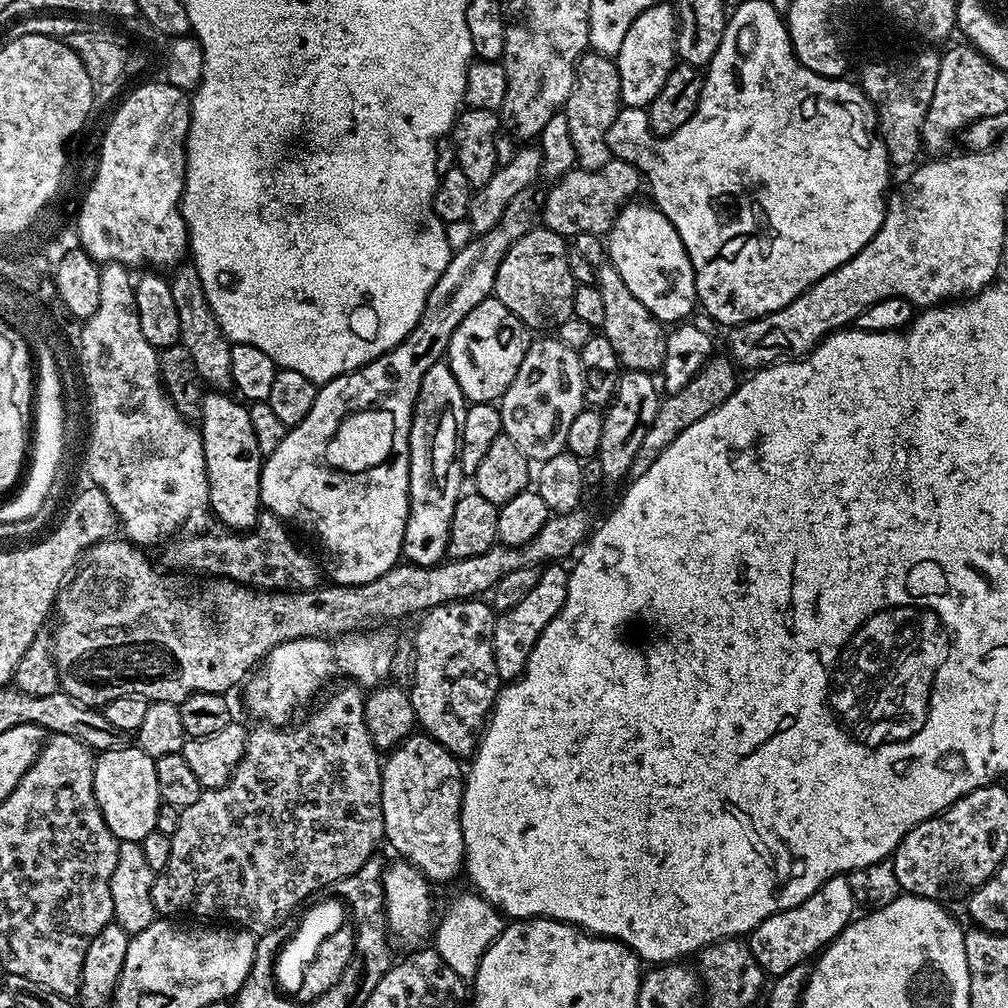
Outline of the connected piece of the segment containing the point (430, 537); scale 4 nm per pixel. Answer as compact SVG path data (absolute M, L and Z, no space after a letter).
M446 362L430 366L426 374L422 374L422 386L418 390L416 405L412 411L410 426L410 506L408 521L404 527L403 559L409 564L430 566L439 564L448 556L448 539L450 538L450 522L454 518L454 506L461 498L460 479L460 426L466 414L469 401L464 399L462 386L458 386L458 378L450 370Z

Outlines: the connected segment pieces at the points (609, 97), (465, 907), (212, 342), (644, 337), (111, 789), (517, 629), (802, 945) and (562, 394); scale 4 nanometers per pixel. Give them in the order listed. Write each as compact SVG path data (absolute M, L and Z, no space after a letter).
M585 51L576 64L576 84L562 111L570 130L570 142L574 142L576 163L587 172L602 170L606 162L614 159L612 151L606 146L606 130L610 130L610 122L614 122L621 107L620 79L615 59L596 51Z
M469 893L470 894L464 894L458 897L449 906L441 922L439 919L437 928L434 932L434 947L436 952L442 960L446 962L446 964L466 982L470 982L475 979L482 955L484 955L492 942L500 936L502 930L506 926L505 917L499 909L493 907L493 905L479 893Z
M191 262L181 263L171 273L170 283L174 294L174 306L178 309L180 343L186 350L190 350L190 358L194 358L194 366L198 370L201 381L212 390L231 389L230 350L232 344L224 331L220 329L218 318L204 293L202 278L198 274L196 265Z
M605 262L595 269L595 285L602 294L602 303L606 310L606 318L602 325L602 334L614 346L614 354L620 359L625 369L633 368L639 372L659 373L666 358L666 328L653 316L634 294L630 294L630 286L622 282L622 274L611 262Z
M139 746L115 748L96 756L94 794L102 810L106 826L116 835L117 841L144 840L146 834L156 831L156 819L162 803L158 794L156 761Z
M560 562L549 563L541 571L534 590L530 590L530 594L526 594L526 598L522 598L518 606L497 615L492 645L494 646L494 662L498 666L501 681L511 682L522 675L542 630L546 630L546 626L550 626L550 622L562 610L568 593L569 573L569 569L563 568L564 566Z
M847 875L830 878L806 902L798 902L798 906L790 906L790 910L782 910L770 918L766 918L746 937L748 948L754 954L758 966L769 977L775 978L786 974L794 966L811 961L821 950L828 947L829 942L841 932L847 924L851 924L858 905L854 898L854 890L850 890Z
M558 338L533 339L526 354L520 357L518 374L514 374L510 386L499 397L498 407L503 435L509 436L529 461L554 458L554 454L565 451L566 434L570 431L570 425L586 407L584 367L579 351L566 346Z

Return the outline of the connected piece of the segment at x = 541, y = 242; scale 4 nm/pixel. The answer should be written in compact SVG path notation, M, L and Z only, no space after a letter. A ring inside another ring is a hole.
M533 226L518 238L518 242L514 242L514 246L510 246L506 258L502 258L494 296L506 310L510 310L512 316L520 319L525 328L559 330L562 322L573 316L577 282L570 274L569 251L570 244L565 237L549 228Z

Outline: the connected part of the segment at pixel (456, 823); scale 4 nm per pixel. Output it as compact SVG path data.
M413 734L387 753L382 764L382 818L384 819L384 840L392 843L397 857L413 864L429 881L448 880L461 875L464 868L464 835L460 811L464 801L465 769L453 752L446 750L432 736Z

